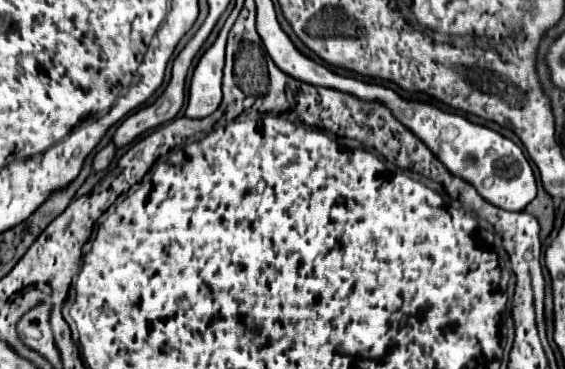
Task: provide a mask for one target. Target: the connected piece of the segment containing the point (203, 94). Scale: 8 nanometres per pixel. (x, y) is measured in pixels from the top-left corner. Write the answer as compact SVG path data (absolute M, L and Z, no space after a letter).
M224 28L216 42L202 54L194 68L190 90L188 90L188 118L204 118L212 114L222 102L222 68L224 68L224 46L228 30Z

